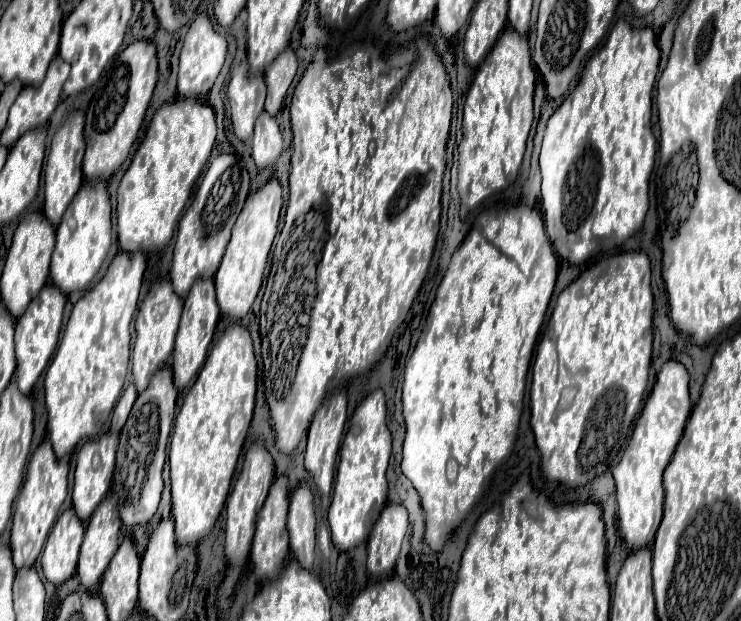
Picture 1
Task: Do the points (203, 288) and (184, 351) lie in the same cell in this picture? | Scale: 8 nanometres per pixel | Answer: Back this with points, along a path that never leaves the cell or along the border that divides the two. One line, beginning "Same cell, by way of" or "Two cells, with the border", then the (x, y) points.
Same cell, by way of (189, 348)

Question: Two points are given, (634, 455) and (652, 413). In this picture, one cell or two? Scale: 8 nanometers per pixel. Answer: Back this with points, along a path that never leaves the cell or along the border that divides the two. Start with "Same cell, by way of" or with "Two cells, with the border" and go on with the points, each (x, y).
Same cell, by way of (647, 442)

